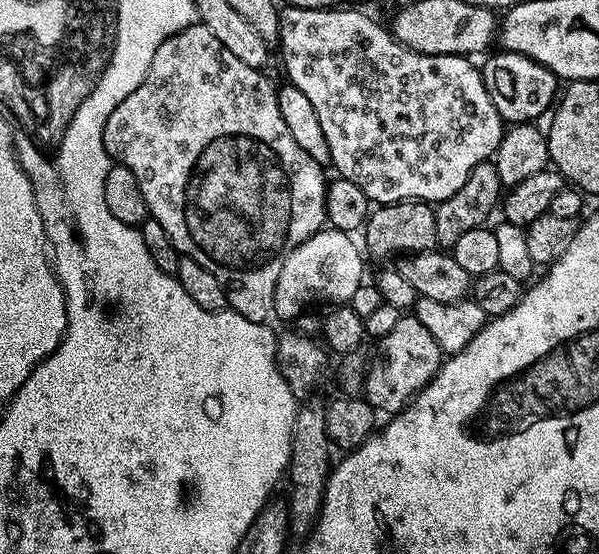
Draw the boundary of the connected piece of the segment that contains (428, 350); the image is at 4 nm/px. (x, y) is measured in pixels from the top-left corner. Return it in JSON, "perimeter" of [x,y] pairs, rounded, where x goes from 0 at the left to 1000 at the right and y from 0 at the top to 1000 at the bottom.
{"perimeter":[[[689,567],[668,569],[663,588],[656,588],[649,603],[631,608],[629,621],[633,630],[618,644],[603,715],[628,745],[664,747],[691,722],[693,709],[730,677],[743,637]]]}

